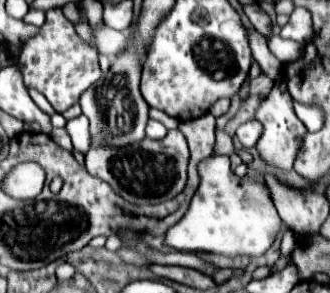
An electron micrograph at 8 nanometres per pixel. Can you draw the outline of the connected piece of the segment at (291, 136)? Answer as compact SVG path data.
M277 80L273 90L269 92L269 96L261 102L261 106L257 108L255 112L255 120L259 120L263 124L263 134L257 142L257 150L261 154L261 158L277 168L283 168L283 170L291 170L293 168L293 160L297 156L297 150L301 146L301 138L303 134L307 132L303 122L295 116L293 112L293 106L291 106L291 96L287 92L287 84L285 80Z

